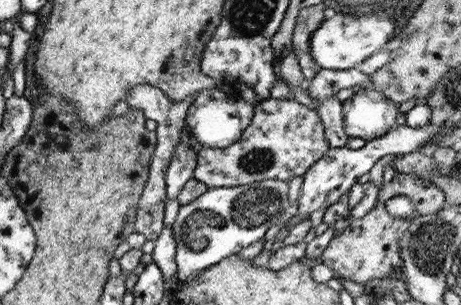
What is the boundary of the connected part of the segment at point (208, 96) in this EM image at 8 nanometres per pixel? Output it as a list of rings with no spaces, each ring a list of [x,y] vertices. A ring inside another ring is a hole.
[[[225,87],[221,90],[208,88],[193,97],[185,124],[196,142],[198,141],[203,147],[225,148],[241,139],[243,132],[252,122],[254,109],[255,105],[229,88]]]

